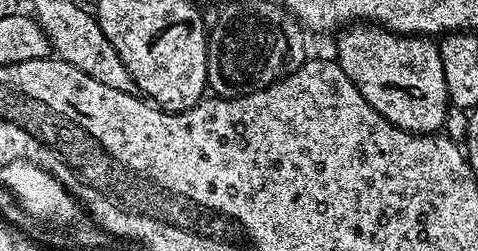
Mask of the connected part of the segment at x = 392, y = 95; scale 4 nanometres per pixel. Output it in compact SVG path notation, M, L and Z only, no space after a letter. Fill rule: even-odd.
M364 20L344 27L337 36L335 60L341 65L343 72L347 72L355 88L363 92L363 100L367 100L367 104L371 104L371 108L375 108L379 116L412 134L435 134L444 127L450 107L447 79L443 76L441 47L432 37L394 34L392 30Z

